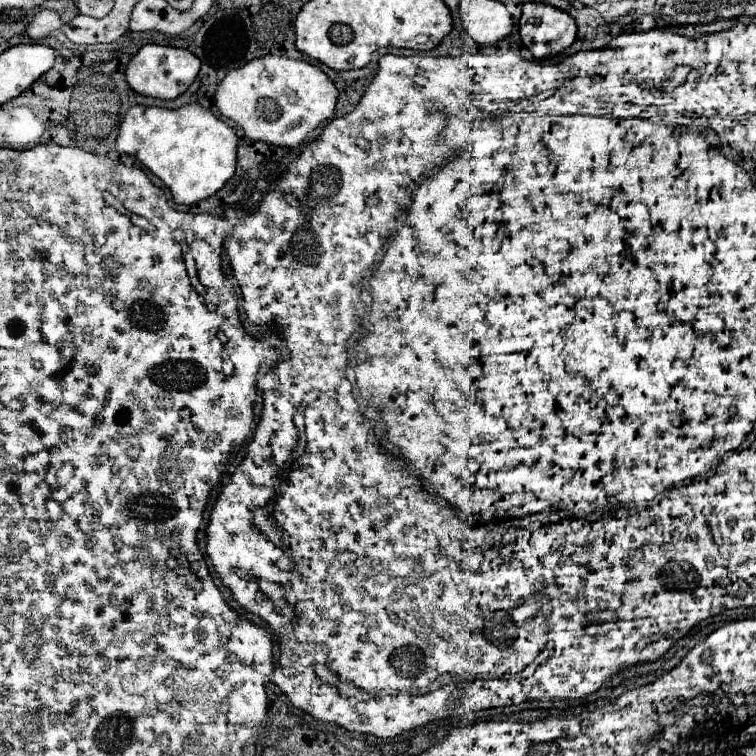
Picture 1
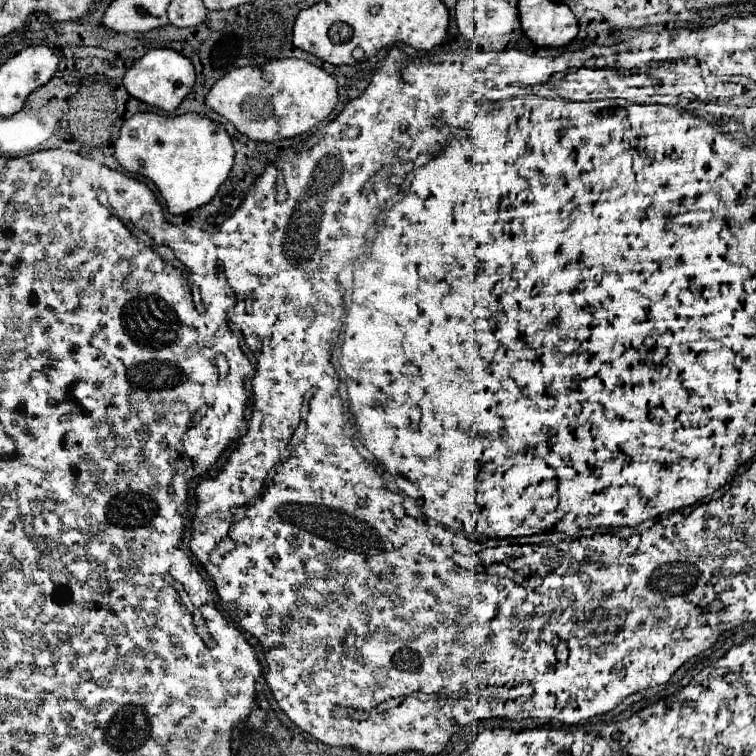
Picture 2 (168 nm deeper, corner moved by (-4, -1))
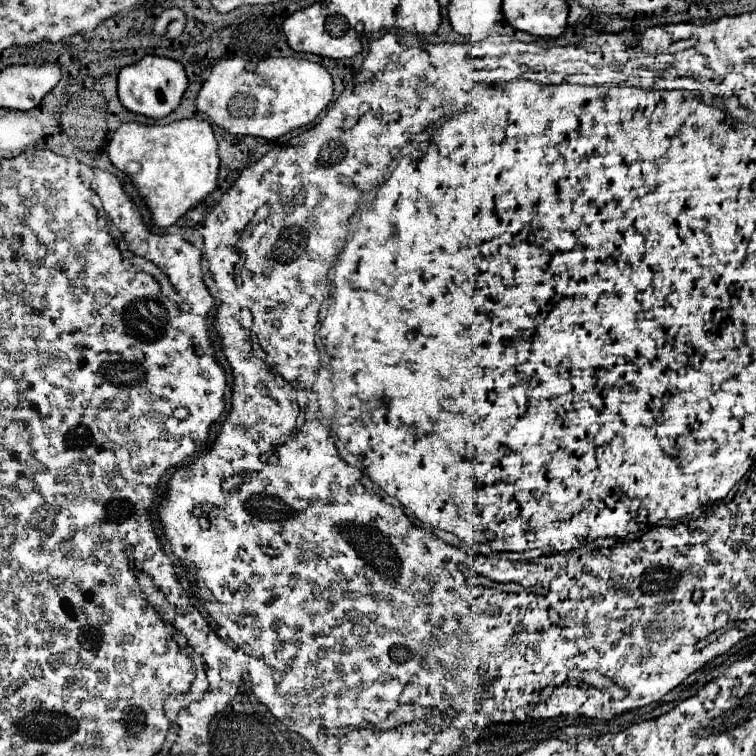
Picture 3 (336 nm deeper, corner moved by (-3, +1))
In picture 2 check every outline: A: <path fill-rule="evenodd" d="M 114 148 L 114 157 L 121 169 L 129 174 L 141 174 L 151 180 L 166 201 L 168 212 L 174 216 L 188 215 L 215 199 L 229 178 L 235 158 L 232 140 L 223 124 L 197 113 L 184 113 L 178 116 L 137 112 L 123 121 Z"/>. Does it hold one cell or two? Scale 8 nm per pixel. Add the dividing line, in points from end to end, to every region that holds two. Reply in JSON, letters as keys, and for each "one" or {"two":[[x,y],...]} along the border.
{"A":"one"}

